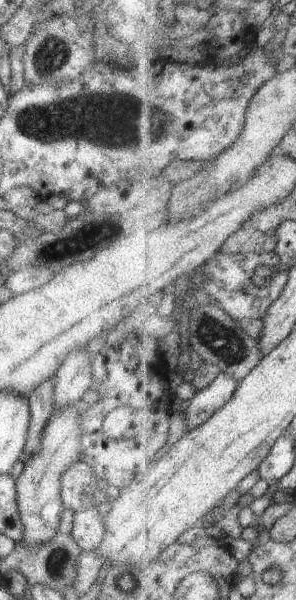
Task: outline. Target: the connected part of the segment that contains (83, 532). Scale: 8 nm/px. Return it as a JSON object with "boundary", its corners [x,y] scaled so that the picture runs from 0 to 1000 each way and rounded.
{"boundary":[[[321,843],[243,855],[240,897],[277,922],[314,920],[334,910],[355,882],[345,847]]]}

